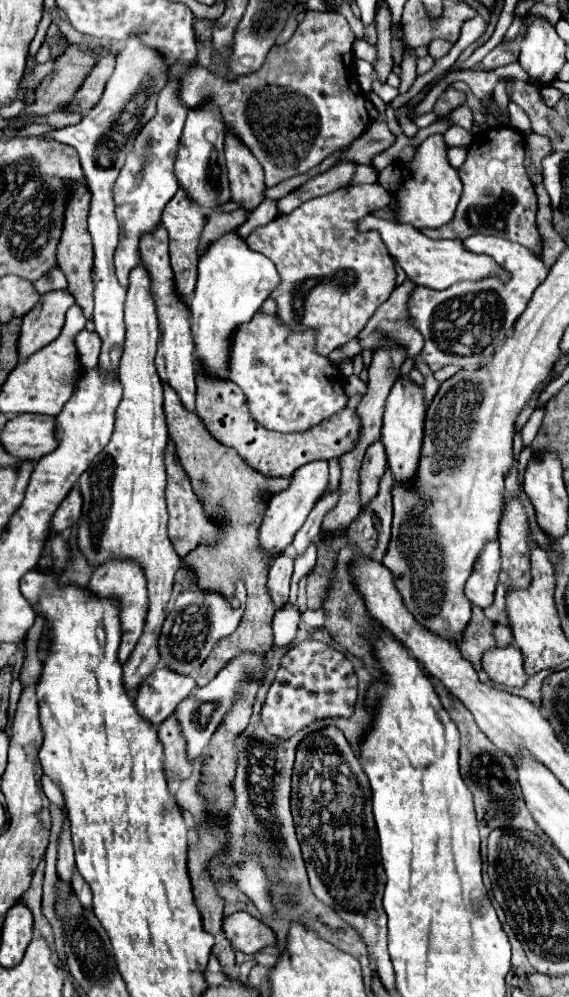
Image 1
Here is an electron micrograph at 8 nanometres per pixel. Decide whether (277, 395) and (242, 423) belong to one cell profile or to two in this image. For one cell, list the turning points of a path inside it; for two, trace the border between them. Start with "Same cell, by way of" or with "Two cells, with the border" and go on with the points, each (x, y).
Two cells, with the border (227, 378), (242, 389), (252, 418), (260, 426), (268, 430), (302, 433), (326, 420)

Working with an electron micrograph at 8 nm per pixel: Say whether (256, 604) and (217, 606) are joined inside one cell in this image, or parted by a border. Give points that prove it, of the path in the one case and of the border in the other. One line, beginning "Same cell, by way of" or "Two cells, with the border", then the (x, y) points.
Two cells, with the border (197, 672), (204, 663), (204, 660), (211, 654), (216, 642), (228, 637), (236, 630), (245, 608)

